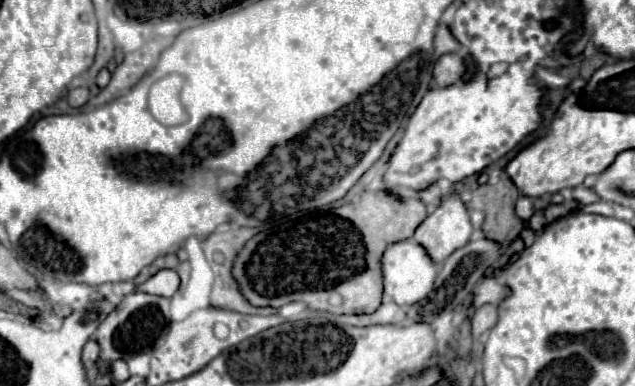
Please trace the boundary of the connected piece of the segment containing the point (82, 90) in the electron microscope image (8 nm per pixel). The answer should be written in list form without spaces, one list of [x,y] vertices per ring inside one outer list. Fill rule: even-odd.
[[[77,87],[77,89],[71,89],[67,93],[67,103],[71,107],[83,107],[89,99],[89,89],[87,87]]]

